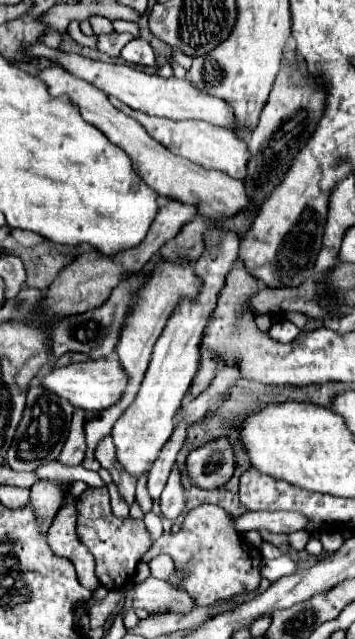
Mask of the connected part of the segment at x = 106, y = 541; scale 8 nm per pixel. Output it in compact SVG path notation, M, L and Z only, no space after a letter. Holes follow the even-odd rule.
M90 487L82 493L80 499L74 499L72 495L66 495L64 505L68 503L76 503L78 509L78 537L80 541L92 551L95 560L95 573L102 586L108 589L120 587L124 585L124 581L128 581L134 575L134 569L140 561L140 557L152 547L152 537L144 525L142 519L120 519L114 517L112 509L110 509L110 495L106 487ZM97 561L104 561L104 573L97 573Z

